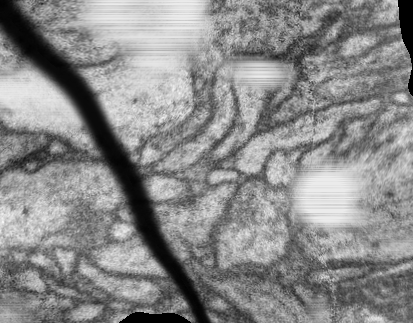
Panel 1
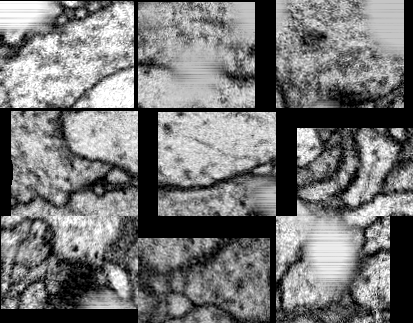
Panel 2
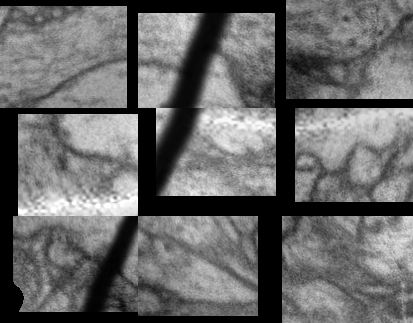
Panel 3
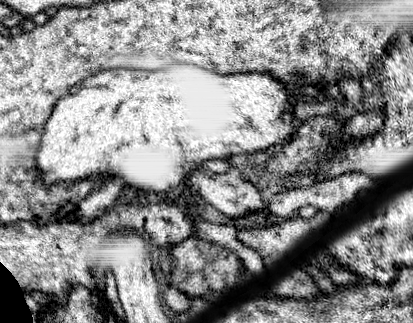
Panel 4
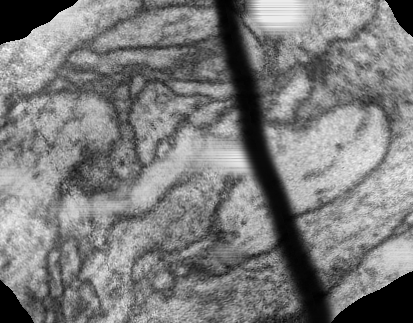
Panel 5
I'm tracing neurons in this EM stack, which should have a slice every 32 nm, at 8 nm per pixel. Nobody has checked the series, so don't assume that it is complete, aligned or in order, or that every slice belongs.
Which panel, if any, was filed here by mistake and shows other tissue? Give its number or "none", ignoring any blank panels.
none

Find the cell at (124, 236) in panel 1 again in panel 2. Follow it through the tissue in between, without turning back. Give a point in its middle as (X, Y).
(178, 304)

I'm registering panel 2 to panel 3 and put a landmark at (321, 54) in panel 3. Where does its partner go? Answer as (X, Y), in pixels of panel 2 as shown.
(357, 89)

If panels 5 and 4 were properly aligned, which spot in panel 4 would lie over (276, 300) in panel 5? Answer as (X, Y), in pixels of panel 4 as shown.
(266, 18)

